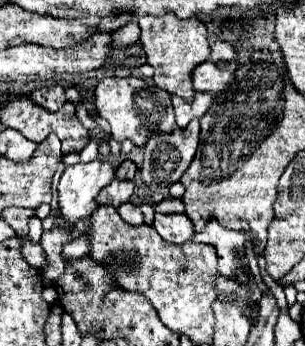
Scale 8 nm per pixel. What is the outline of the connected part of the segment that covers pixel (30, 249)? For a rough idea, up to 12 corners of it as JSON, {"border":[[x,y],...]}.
{"border":[[29,236],[19,238],[23,258],[33,266],[45,264],[45,252]]}

